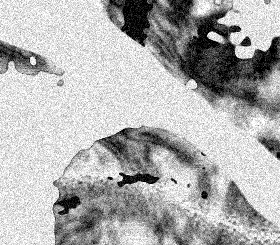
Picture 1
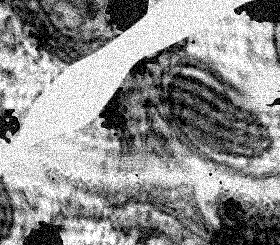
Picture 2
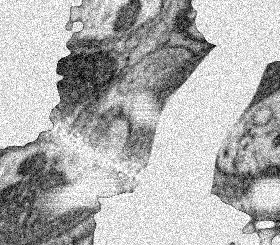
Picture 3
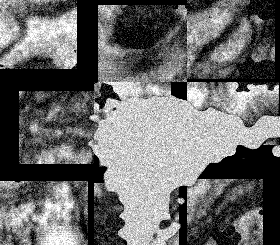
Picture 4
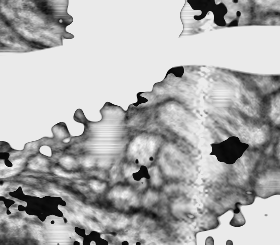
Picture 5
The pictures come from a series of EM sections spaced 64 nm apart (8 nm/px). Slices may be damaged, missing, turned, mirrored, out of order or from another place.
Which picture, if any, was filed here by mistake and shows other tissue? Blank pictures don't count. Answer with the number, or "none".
5

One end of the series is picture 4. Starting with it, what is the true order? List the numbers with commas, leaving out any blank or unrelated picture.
4, 1, 2, 3

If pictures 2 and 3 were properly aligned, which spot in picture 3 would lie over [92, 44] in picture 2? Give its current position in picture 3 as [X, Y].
[195, 43]

